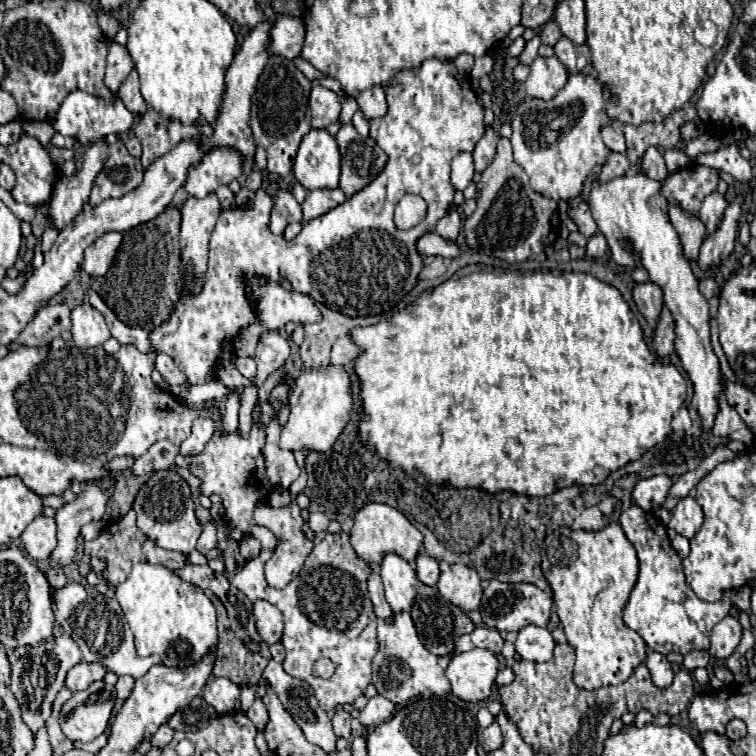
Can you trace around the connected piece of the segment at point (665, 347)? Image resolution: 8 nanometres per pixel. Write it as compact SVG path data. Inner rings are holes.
M664 307L654 331L654 349L660 357L674 353L674 337L676 333L674 333L674 323L672 323L672 313L668 311L668 307Z

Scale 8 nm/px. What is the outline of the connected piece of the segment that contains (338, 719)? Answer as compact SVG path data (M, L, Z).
M334 711L332 713L332 723L334 723L334 733L338 737L344 737L350 741L350 713L346 711Z

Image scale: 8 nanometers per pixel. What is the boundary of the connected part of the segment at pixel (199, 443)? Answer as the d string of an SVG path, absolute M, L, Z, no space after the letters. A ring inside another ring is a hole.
M198 417L194 423L192 423L192 433L186 441L182 441L180 445L180 455L190 455L190 453L198 453L202 451L204 443L212 437L216 425L212 419L208 417Z

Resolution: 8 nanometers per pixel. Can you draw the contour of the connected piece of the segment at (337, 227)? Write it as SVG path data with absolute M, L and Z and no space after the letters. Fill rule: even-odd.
M428 59L414 71L400 71L396 75L396 83L386 87L386 99L388 113L370 121L370 137L388 155L384 171L380 171L368 187L360 189L332 211L304 223L302 231L292 241L286 241L282 235L272 235L268 223L274 199L264 189L256 191L252 207L234 207L220 213L210 237L210 261L202 291L194 297L180 297L170 321L150 331L152 347L170 355L188 377L190 385L210 381L214 377L222 339L236 337L240 329L254 323L254 311L244 293L240 275L264 275L272 281L288 279L294 291L310 295L316 303L332 307L332 311L340 311L348 317L380 315L390 311L406 293L414 289L422 271L422 255L416 251L416 239L428 231L434 231L436 223L448 213L454 197L454 187L450 183L450 161L464 151L474 151L474 145L484 135L484 109L470 87L468 75L460 73L452 61L440 59ZM406 193L418 193L428 203L428 215L420 225L400 231L394 225L394 207Z

